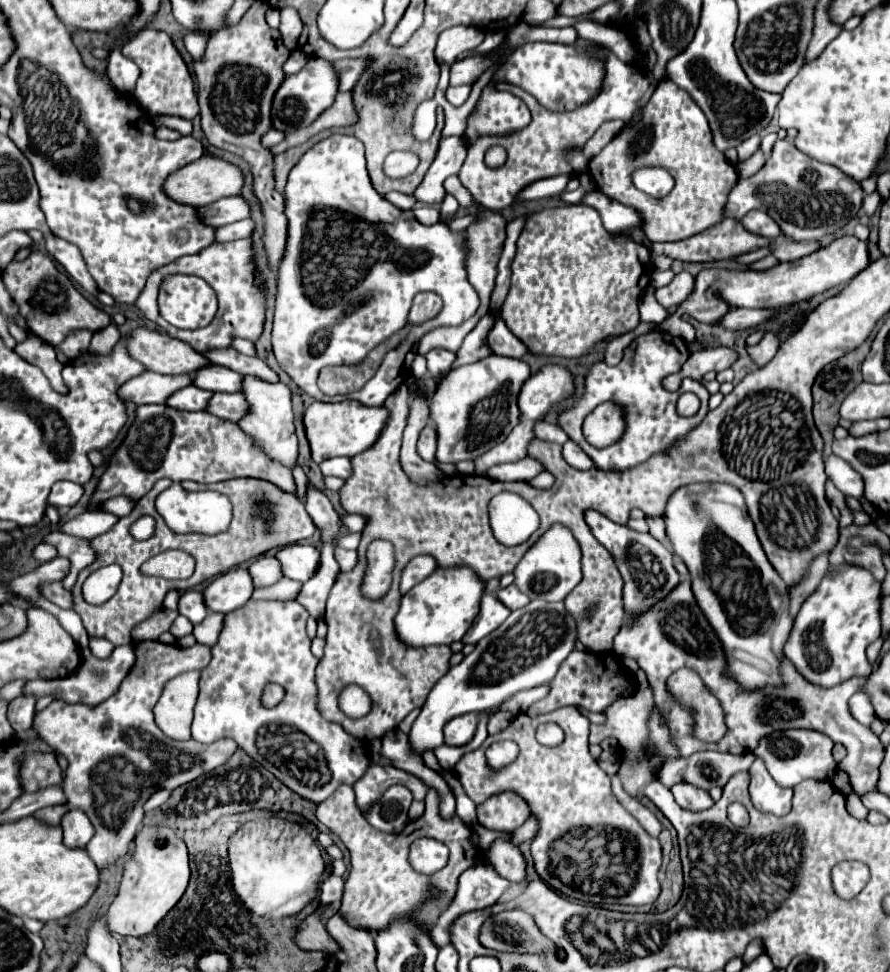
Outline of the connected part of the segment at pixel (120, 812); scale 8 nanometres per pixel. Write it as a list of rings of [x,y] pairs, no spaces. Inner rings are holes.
[[[140,642],[136,644],[136,656],[130,678],[124,678],[122,688],[106,702],[90,708],[84,704],[68,706],[54,700],[34,718],[40,738],[68,760],[68,770],[62,782],[68,804],[64,808],[38,810],[36,818],[46,824],[60,824],[60,818],[68,810],[78,808],[86,812],[96,828],[88,854],[100,870],[128,852],[142,822],[142,804],[152,792],[158,788],[174,790],[176,786],[196,780],[226,764],[238,748],[234,740],[216,740],[212,744],[178,742],[168,738],[154,722],[152,710],[164,684],[182,672],[204,670],[210,662],[208,646],[194,644],[192,648],[180,648],[162,642]]]

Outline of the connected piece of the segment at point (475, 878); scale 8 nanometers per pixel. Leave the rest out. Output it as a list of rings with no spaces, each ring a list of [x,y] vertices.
[[[478,858],[476,866],[470,866],[462,872],[456,898],[432,926],[430,936],[434,944],[444,946],[450,940],[450,928],[454,926],[454,920],[458,920],[466,912],[492,906],[508,886],[510,882],[502,878],[486,858]]]

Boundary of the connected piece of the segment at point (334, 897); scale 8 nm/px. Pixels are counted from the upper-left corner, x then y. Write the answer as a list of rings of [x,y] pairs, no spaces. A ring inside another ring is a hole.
[[[328,876],[324,882],[322,882],[322,890],[320,890],[320,902],[324,906],[332,904],[332,902],[338,902],[342,898],[342,878],[340,876]]]

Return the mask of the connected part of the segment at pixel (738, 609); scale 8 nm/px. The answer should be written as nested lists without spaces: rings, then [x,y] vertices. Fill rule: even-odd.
[[[698,482],[682,486],[668,498],[664,522],[674,554],[678,554],[690,570],[696,602],[724,644],[730,676],[734,676],[746,688],[758,688],[764,684],[778,686],[778,664],[792,628],[792,618],[786,604],[788,586],[776,574],[760,546],[742,492],[728,482]]]

